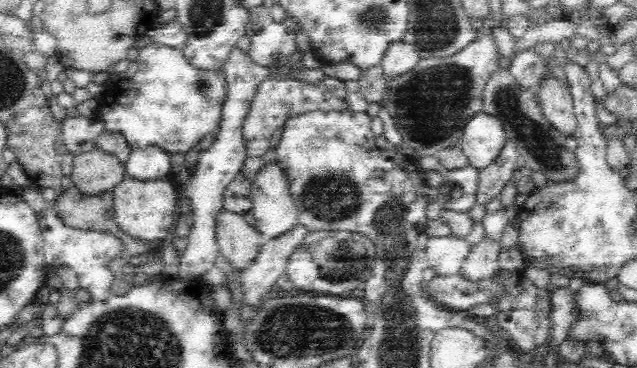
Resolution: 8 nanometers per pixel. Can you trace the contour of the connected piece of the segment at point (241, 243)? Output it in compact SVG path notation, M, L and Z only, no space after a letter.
M224 209L216 214L216 245L232 269L241 271L253 262L262 247L260 236L243 215Z

